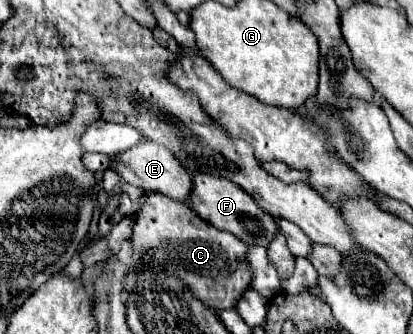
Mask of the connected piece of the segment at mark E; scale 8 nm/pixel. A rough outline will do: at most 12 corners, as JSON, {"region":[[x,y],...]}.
{"region":[[143,140],[115,158],[125,182],[187,202],[191,174]]}

